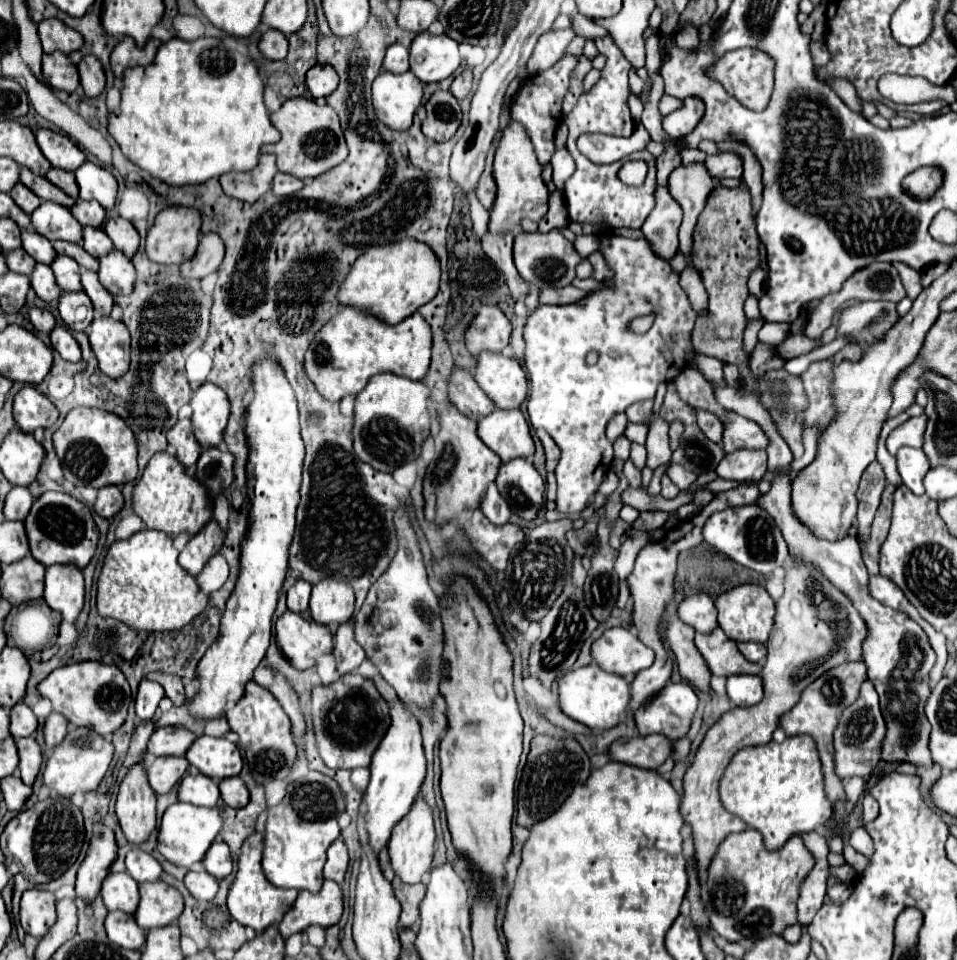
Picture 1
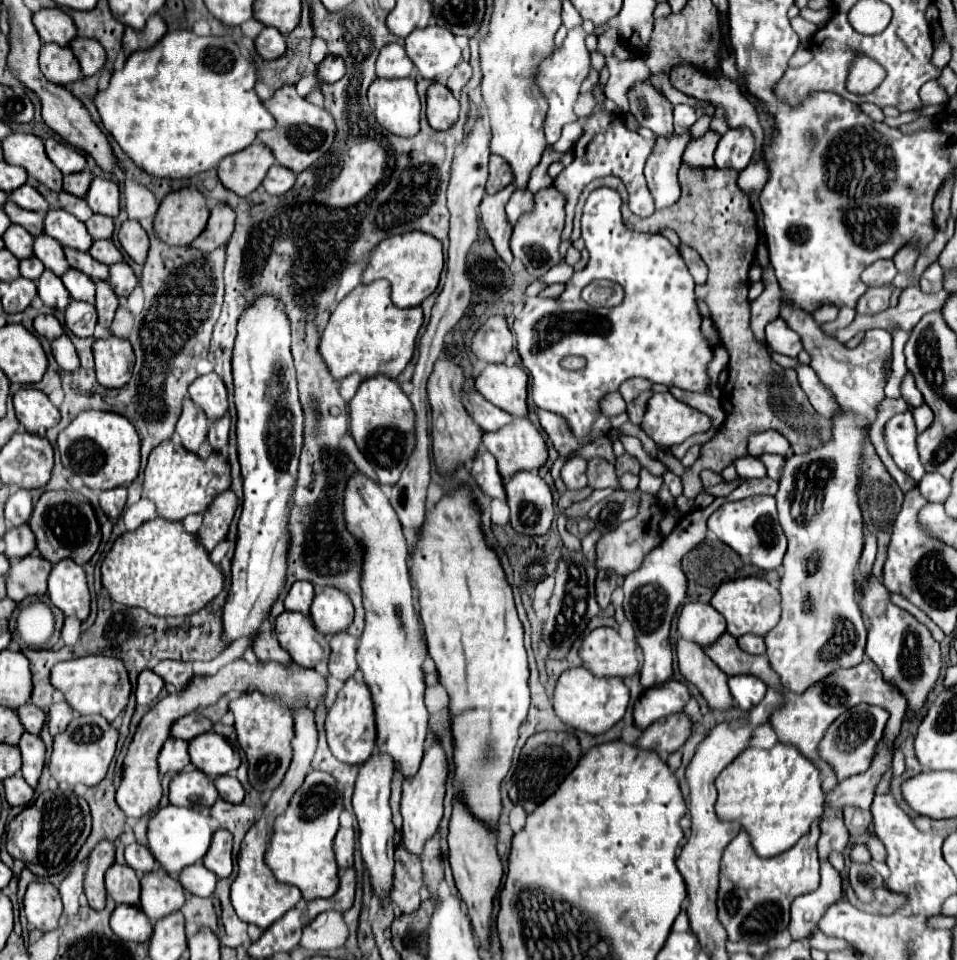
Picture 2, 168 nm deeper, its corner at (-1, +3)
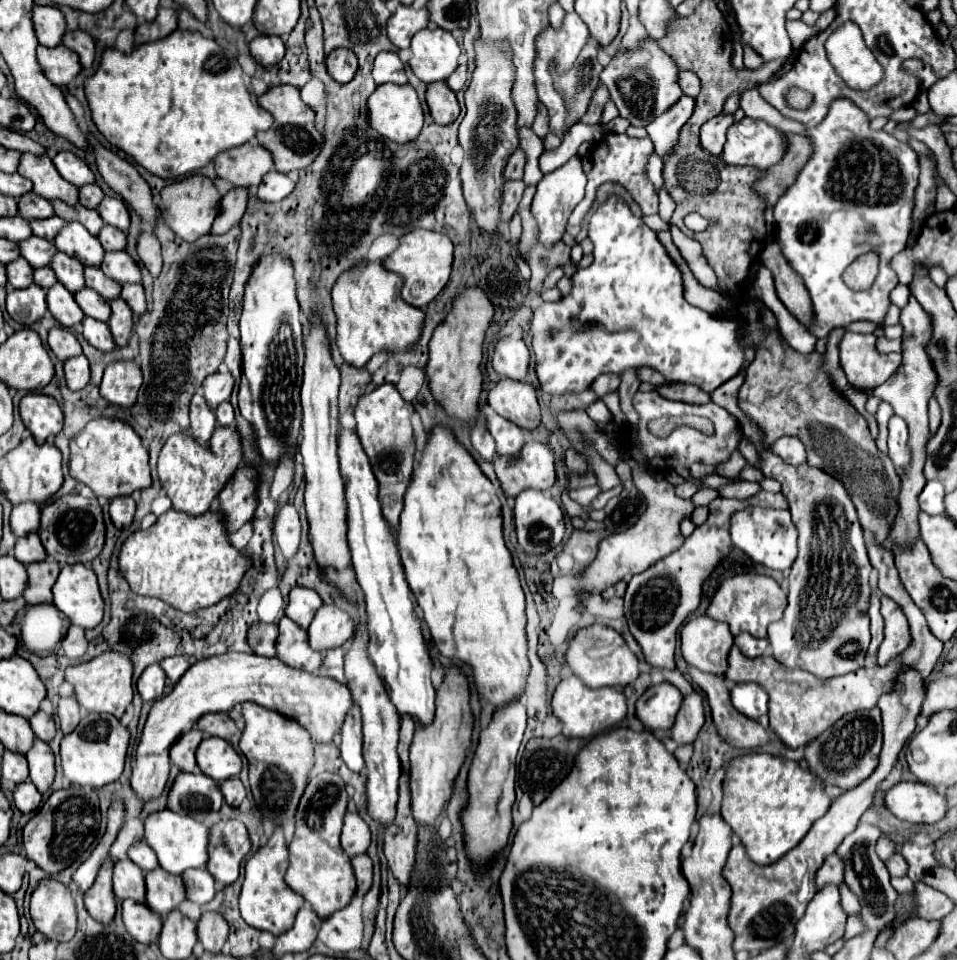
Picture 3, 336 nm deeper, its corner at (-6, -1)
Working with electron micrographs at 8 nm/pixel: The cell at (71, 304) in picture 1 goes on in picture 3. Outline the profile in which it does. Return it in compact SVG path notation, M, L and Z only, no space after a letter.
M86 317L86 319L82 321L82 329L84 329L84 331L82 331L84 339L86 339L92 347L100 349L102 353L110 353L110 351L116 349L116 343L112 341L112 333L110 333L110 329L108 329L106 323L100 323L100 321L92 319L92 317Z

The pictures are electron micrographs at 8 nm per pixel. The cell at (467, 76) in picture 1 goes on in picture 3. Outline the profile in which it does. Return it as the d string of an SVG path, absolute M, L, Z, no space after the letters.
M458 65L456 67L456 71L448 77L448 87L452 89L452 91L460 91L464 85L466 85L466 65Z

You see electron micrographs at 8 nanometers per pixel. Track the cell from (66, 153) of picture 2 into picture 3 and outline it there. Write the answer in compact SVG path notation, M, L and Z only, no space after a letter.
M62 151L58 153L54 159L54 165L58 169L58 173L72 185L76 187L82 187L82 185L88 185L88 183L94 183L94 173L90 171L90 167L74 153L70 151Z

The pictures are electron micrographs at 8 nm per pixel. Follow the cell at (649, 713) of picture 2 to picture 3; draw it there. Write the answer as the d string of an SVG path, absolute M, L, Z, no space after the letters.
M668 681L660 685L652 685L648 691L656 691L654 697L650 697L644 703L644 697L636 701L636 715L644 723L646 729L652 731L670 731L672 723L676 721L676 713L682 703L682 693Z

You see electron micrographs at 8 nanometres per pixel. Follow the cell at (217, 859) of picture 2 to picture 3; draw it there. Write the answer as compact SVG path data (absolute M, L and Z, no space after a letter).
M218 821L210 827L206 869L220 885L230 885L238 879L240 865L250 849L252 843L242 821Z

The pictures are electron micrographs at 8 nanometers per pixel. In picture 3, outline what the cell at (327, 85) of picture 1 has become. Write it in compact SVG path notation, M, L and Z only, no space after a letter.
M334 49L328 57L326 57L326 67L328 67L328 75L338 81L338 83L348 83L358 69L358 59L350 49Z

